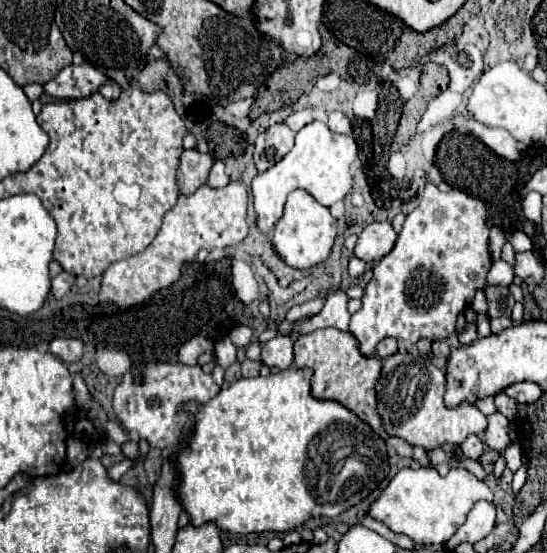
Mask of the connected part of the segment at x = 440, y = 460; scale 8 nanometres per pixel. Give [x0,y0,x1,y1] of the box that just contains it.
[427,443,485,479]

